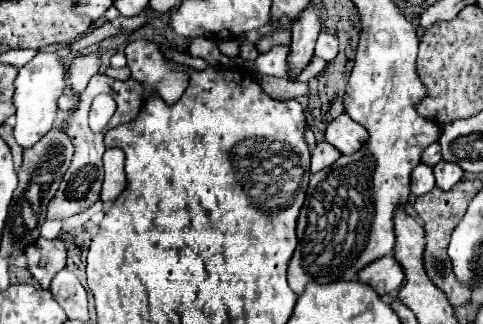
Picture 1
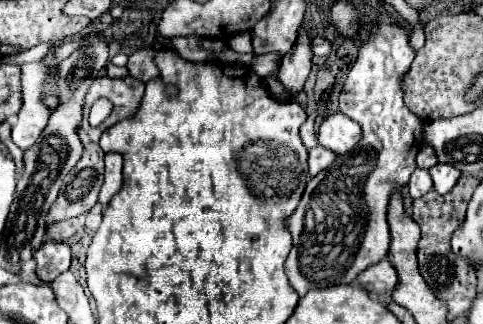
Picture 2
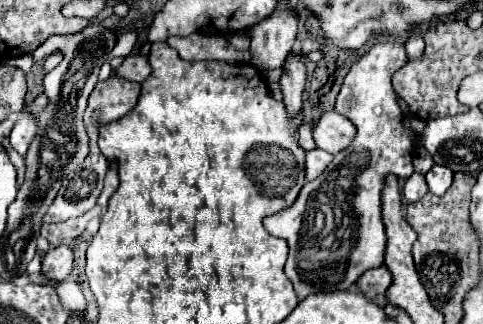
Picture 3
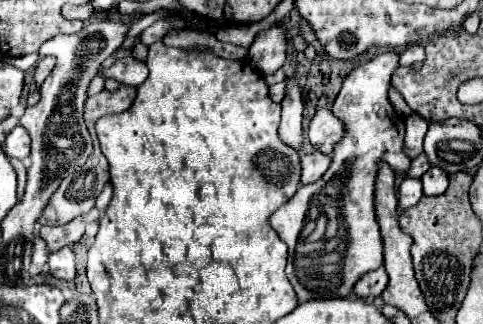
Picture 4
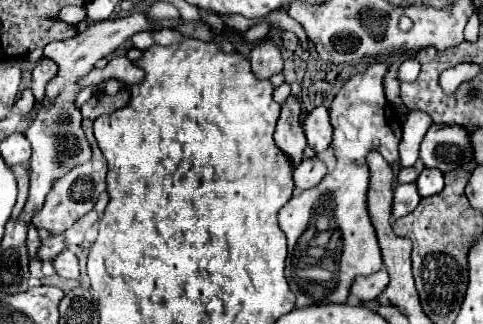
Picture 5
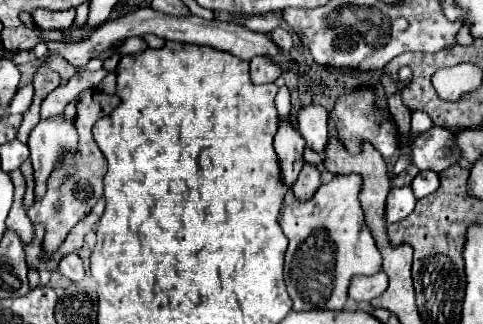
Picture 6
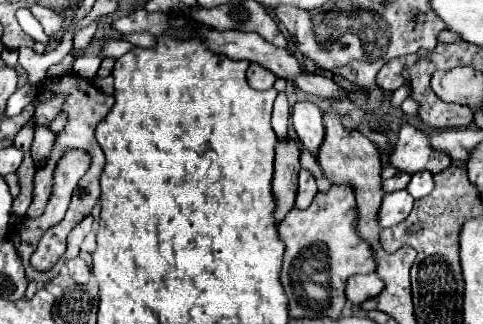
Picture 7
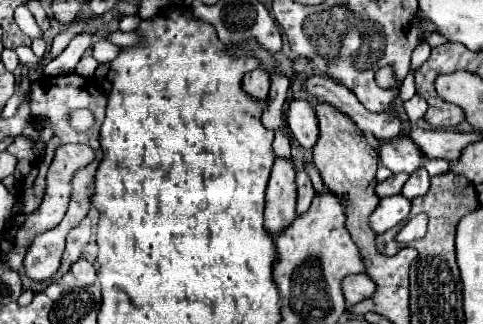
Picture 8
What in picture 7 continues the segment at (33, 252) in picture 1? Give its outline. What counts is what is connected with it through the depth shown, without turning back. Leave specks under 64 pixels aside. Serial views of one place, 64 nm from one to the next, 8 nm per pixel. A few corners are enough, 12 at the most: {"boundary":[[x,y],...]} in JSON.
{"boundary":[[82,258],[66,262],[70,276],[78,284],[86,284],[92,270]]}

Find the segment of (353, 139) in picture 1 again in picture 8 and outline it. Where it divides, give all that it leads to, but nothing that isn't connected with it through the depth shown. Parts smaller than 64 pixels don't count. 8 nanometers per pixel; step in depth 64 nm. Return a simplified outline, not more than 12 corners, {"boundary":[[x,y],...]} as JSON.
{"boundary":[[290,100],[292,136],[310,150],[318,140],[314,106]]}

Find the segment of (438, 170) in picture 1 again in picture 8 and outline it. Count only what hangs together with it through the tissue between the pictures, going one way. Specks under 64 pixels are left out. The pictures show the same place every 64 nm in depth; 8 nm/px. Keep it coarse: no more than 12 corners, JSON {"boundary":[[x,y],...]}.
{"boundary":[[418,168],[406,180],[402,196],[412,200],[426,194],[430,176]]}

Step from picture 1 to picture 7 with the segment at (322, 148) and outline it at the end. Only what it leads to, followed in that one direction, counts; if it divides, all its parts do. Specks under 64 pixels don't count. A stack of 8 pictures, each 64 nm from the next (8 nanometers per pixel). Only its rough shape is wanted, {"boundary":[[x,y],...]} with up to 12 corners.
{"boundary":[[300,170],[296,208],[308,208],[316,194],[310,172]]}

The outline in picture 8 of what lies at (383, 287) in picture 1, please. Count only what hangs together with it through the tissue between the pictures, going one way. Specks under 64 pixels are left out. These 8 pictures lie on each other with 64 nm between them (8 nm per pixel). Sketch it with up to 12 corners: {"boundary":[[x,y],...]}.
{"boundary":[[364,274],[342,280],[346,304],[370,298],[376,284]]}

